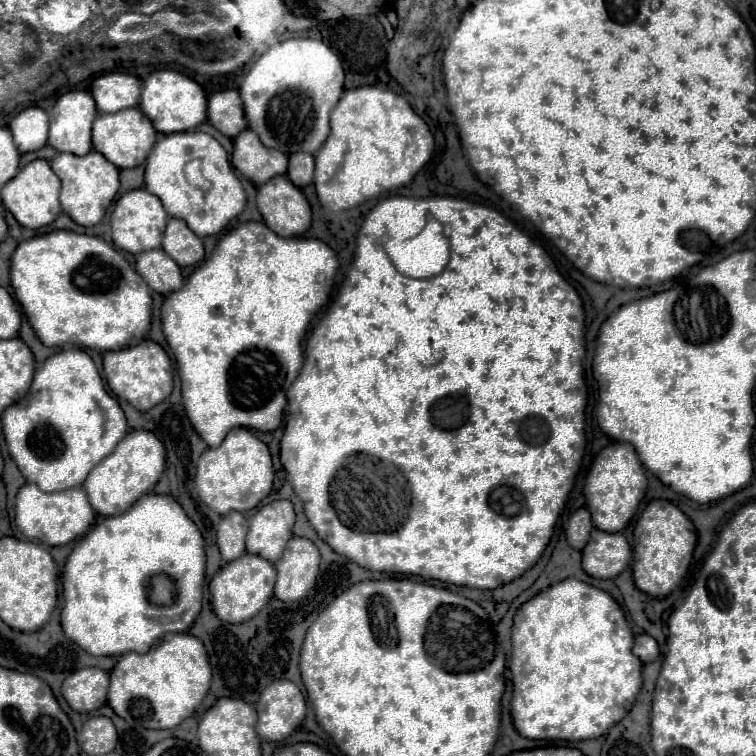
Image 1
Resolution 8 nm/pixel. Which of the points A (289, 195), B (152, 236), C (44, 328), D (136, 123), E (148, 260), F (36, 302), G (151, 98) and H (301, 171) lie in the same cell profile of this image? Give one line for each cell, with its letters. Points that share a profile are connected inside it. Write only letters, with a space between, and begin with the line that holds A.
A
B
C F
D
E
G
H

